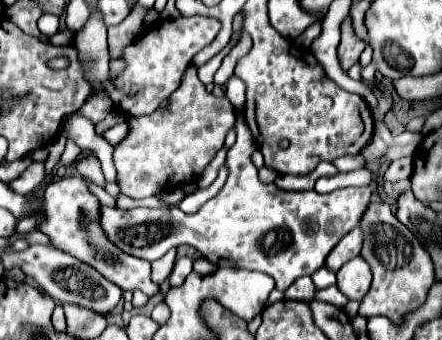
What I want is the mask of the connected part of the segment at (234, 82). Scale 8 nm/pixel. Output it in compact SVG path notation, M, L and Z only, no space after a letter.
M234 75L226 83L226 97L232 101L234 107L242 107L246 101L246 88L244 81L238 81Z

